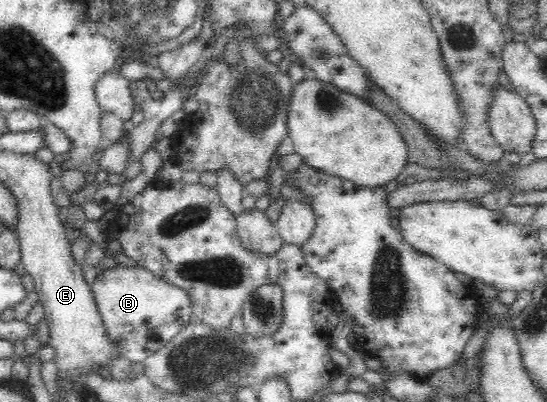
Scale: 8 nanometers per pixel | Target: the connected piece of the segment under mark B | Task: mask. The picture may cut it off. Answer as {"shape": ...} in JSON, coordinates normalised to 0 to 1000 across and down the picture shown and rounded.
{"shape":[[[207,664],[177,684],[166,711],[179,771],[183,774],[197,836],[210,851],[219,888],[238,896],[241,905],[261,898],[303,861],[327,826],[333,826],[353,796],[351,754],[344,729],[300,694],[282,687],[278,674],[252,664]]]}

